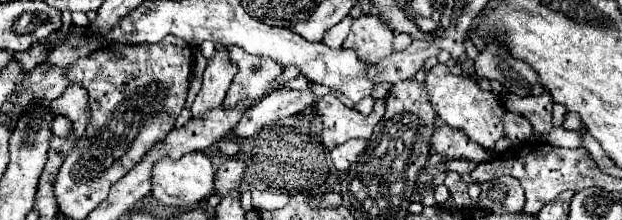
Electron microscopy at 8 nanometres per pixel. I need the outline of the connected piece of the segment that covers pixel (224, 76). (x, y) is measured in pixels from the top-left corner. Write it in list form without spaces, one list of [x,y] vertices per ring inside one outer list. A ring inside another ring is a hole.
[[[226,47],[218,49],[214,53],[214,57],[208,61],[208,67],[204,71],[202,89],[196,95],[196,101],[190,109],[194,119],[202,119],[210,109],[222,107],[222,101],[228,93],[230,81],[234,79],[236,73],[238,73],[238,69],[236,69],[236,65],[230,65]]]

